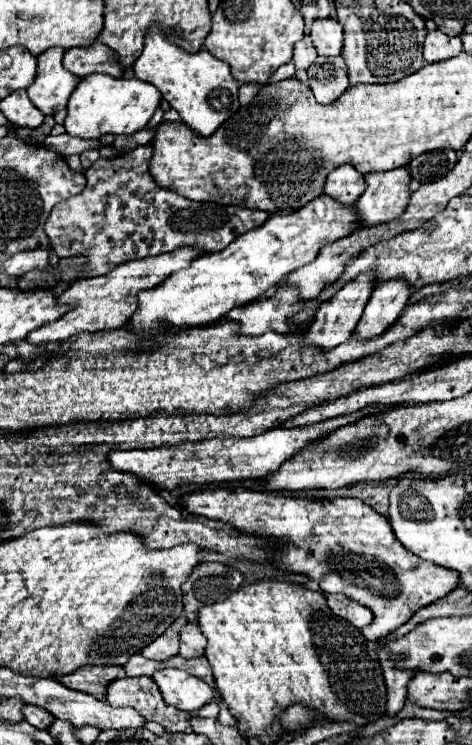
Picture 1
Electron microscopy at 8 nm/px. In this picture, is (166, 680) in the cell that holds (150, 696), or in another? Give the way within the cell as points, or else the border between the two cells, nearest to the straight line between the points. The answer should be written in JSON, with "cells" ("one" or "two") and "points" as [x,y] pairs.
{"cells":"two","points":[[153,677],[158,689],[161,691],[163,700],[167,704],[174,706],[177,710],[193,714]]}

